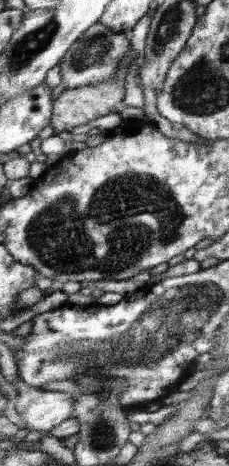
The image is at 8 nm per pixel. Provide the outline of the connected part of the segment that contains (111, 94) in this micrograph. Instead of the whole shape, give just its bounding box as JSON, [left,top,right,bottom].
[50,48,136,133]

